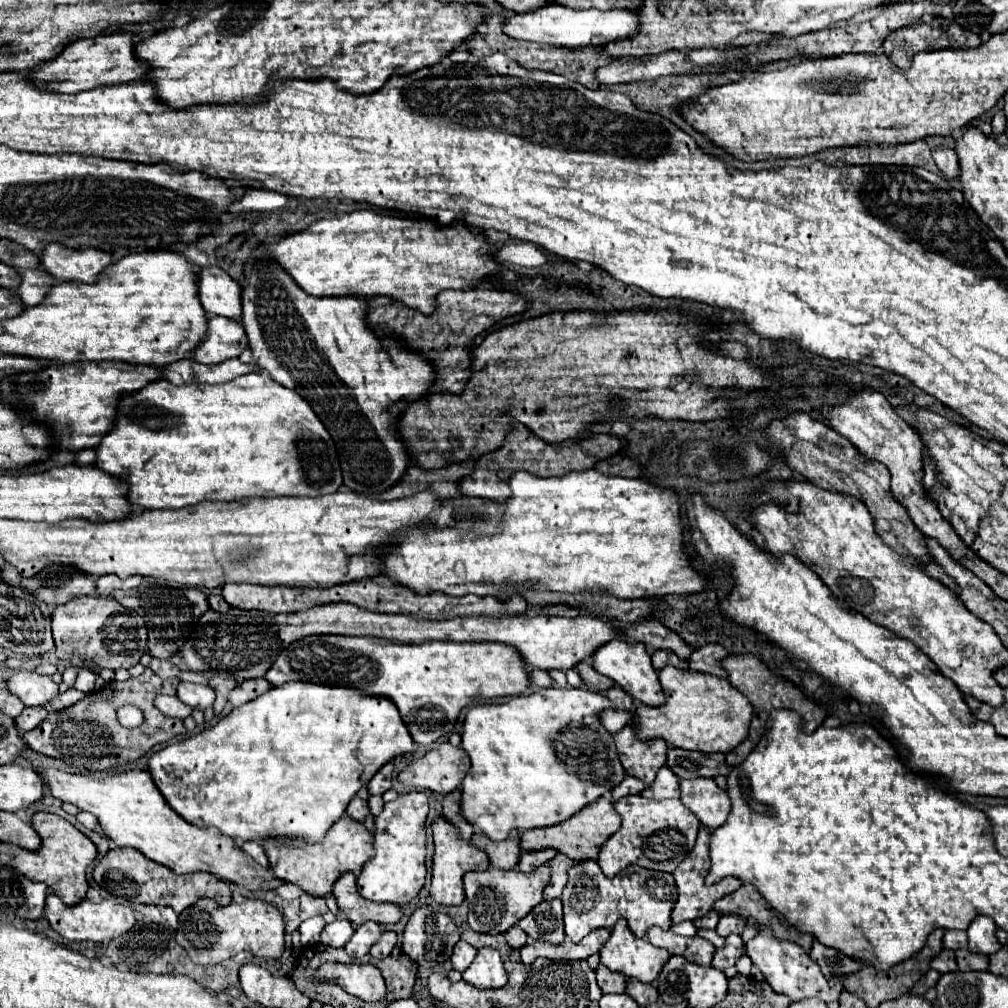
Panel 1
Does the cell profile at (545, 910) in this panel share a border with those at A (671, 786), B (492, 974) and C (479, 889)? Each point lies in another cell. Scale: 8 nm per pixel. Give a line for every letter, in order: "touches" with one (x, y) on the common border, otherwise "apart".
A: apart
B: apart
C: touches (529, 911)

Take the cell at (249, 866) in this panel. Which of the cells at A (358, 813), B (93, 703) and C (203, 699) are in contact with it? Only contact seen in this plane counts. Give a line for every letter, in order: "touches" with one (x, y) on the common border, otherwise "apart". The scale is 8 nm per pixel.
A: apart
B: touches (118, 769)
C: apart

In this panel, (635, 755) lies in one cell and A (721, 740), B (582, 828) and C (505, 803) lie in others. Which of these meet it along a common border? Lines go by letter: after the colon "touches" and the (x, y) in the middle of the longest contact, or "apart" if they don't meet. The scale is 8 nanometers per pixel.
A: touches (649, 740)
B: apart
C: touches (618, 755)

